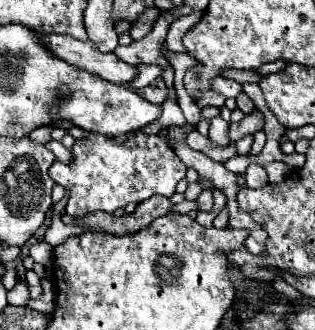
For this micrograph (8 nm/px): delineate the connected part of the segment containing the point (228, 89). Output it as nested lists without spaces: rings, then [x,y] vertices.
[[[216,76],[216,78],[212,80],[210,90],[218,92],[218,94],[222,94],[222,96],[226,96],[226,98],[236,98],[238,92],[242,90],[242,86],[240,86],[238,82],[234,82],[234,80],[226,80],[226,78]]]

